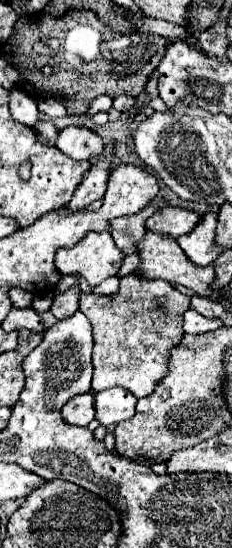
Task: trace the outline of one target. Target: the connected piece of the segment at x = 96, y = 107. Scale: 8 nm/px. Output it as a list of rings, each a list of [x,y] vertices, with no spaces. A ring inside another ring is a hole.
[[[101,95],[101,97],[93,99],[93,103],[91,103],[91,105],[89,105],[89,109],[87,109],[87,115],[89,115],[89,117],[93,117],[95,113],[109,111],[109,109],[111,109],[111,105],[113,105],[113,99],[111,99],[111,97],[107,97],[107,95]]]

